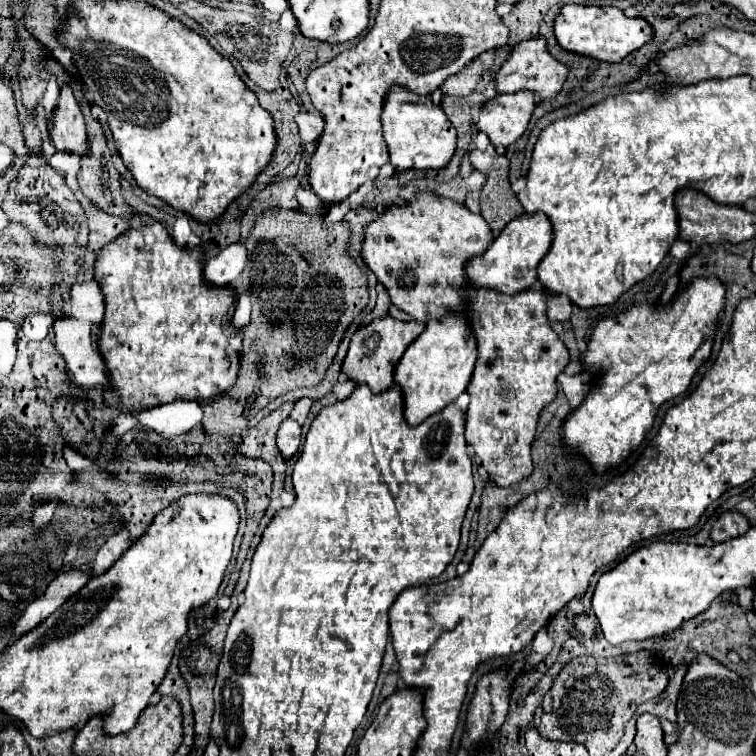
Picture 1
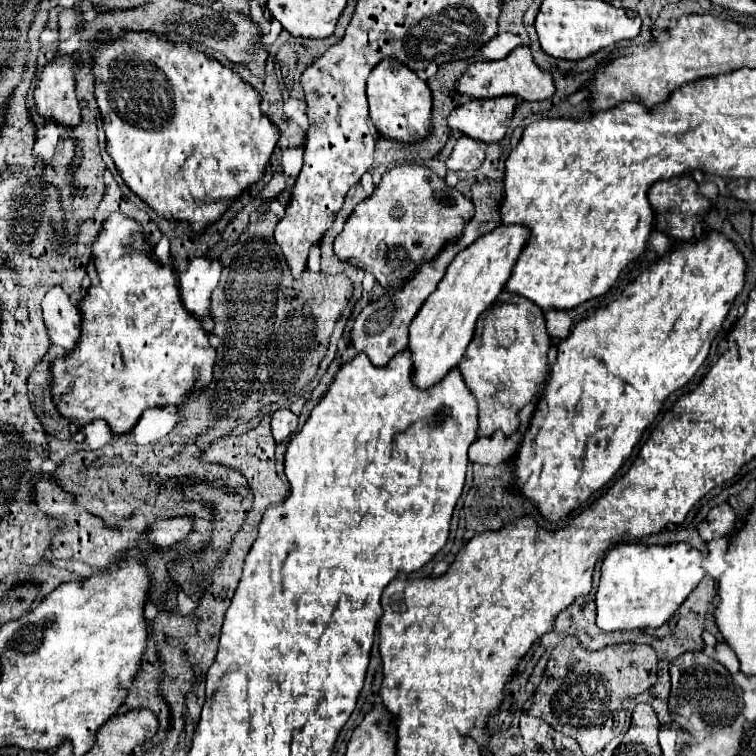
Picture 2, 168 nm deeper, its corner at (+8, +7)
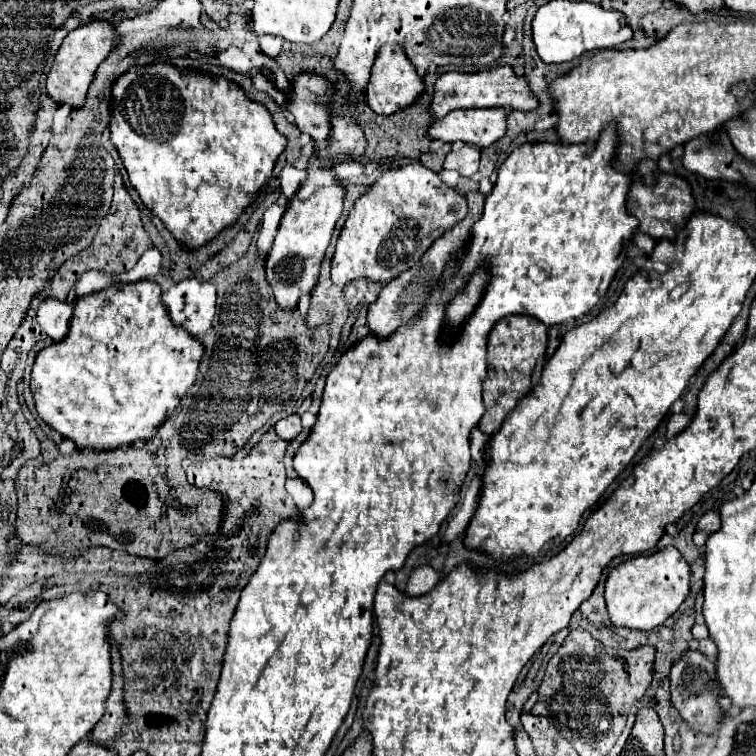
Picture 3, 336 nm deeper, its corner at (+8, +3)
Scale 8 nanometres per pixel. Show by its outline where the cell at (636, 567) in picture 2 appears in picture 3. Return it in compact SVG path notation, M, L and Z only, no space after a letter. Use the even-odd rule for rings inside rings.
M664 547L650 555L638 555L612 567L606 579L606 607L614 627L652 631L662 625L690 593L690 565L676 547Z

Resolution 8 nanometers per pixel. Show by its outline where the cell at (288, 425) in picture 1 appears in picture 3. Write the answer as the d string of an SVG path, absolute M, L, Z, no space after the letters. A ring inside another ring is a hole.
M298 415L284 417L284 419L280 419L280 421L274 425L274 429L276 429L276 433L278 433L284 441L292 441L292 439L302 431L300 417L298 417Z

